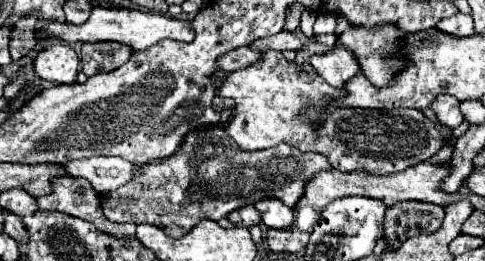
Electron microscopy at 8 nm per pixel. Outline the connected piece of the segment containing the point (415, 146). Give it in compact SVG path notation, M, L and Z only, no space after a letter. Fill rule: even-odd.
M266 51L256 65L230 73L220 87L220 97L232 97L236 101L226 133L236 139L242 151L258 151L288 143L300 151L324 155L338 171L388 175L428 161L450 143L436 123L418 109L344 107L320 117L330 101L344 95L342 89L330 87L312 65L286 61L280 51Z

